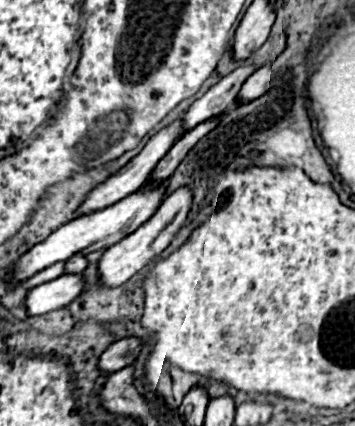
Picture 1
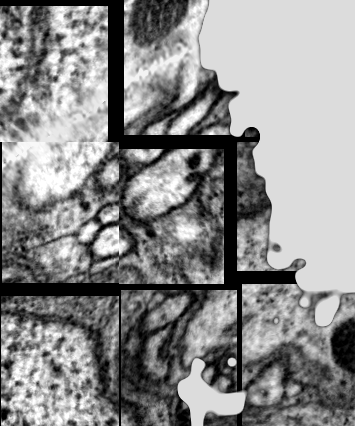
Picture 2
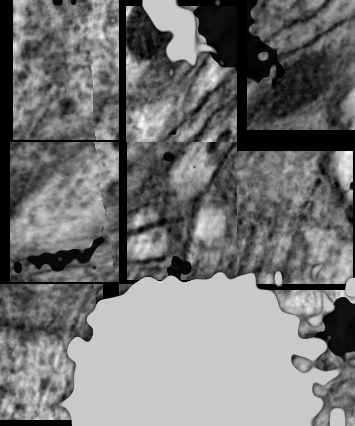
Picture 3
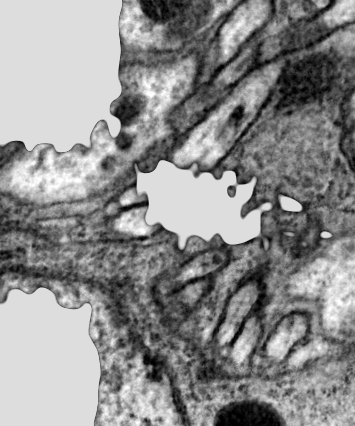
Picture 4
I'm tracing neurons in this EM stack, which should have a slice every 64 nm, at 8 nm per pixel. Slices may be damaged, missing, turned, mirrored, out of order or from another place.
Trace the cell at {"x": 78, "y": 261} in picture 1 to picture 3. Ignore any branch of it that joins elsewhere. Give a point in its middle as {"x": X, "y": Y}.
{"x": 140, "y": 219}

